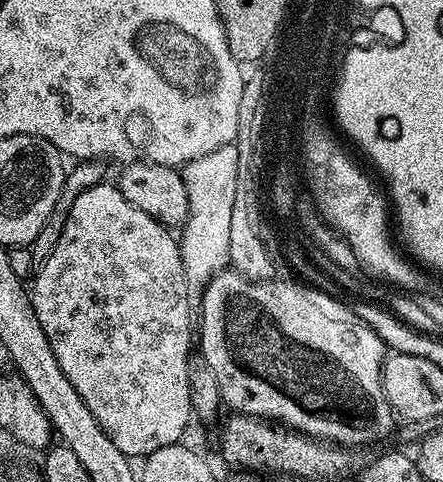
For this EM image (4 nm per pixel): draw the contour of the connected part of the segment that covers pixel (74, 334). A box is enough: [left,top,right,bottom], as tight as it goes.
[29,185,193,460]

